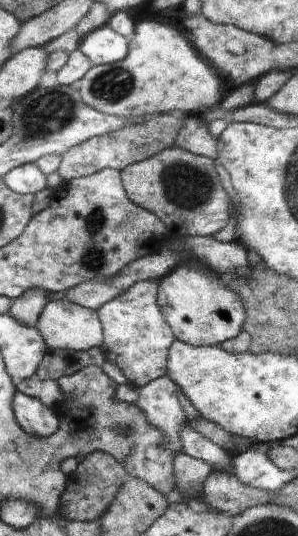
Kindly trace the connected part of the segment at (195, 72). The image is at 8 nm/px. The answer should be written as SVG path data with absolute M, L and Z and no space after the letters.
M143 20L135 25L134 36L129 39L129 43L133 43L133 53L129 53L129 59L112 64L92 65L77 84L80 96L93 109L115 117L139 117L167 114L167 111L175 111L175 109L177 111L210 110L211 107L220 105L223 91L217 71L197 53L197 49L177 27Z

